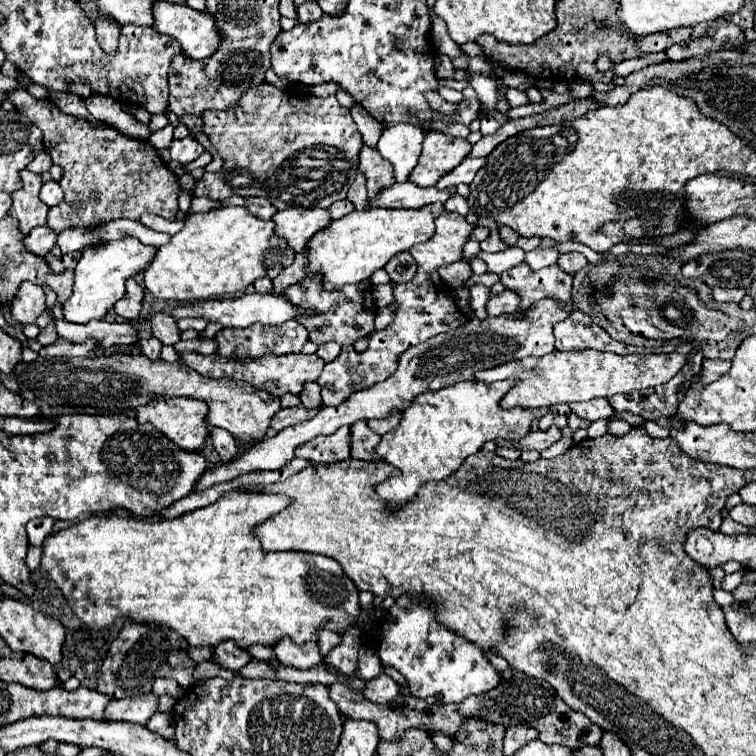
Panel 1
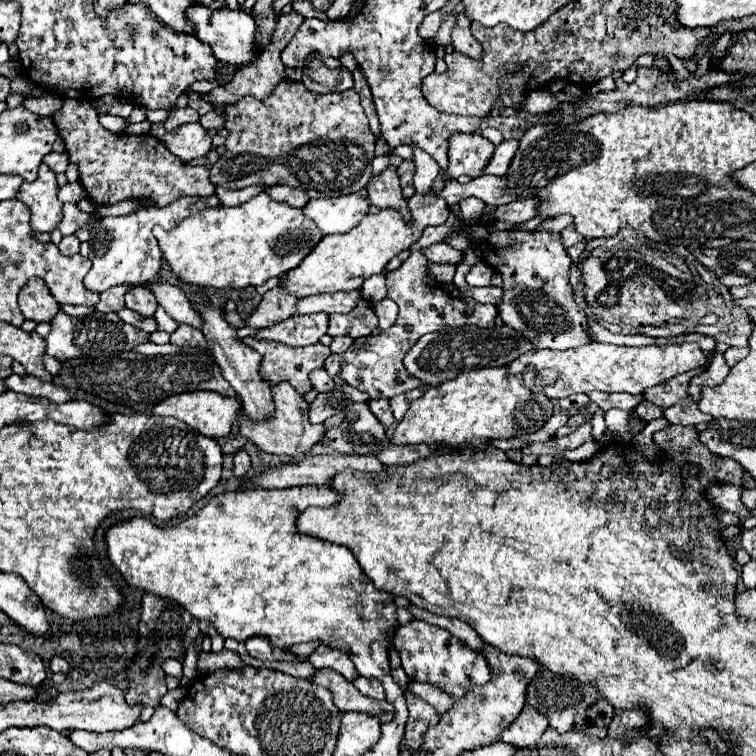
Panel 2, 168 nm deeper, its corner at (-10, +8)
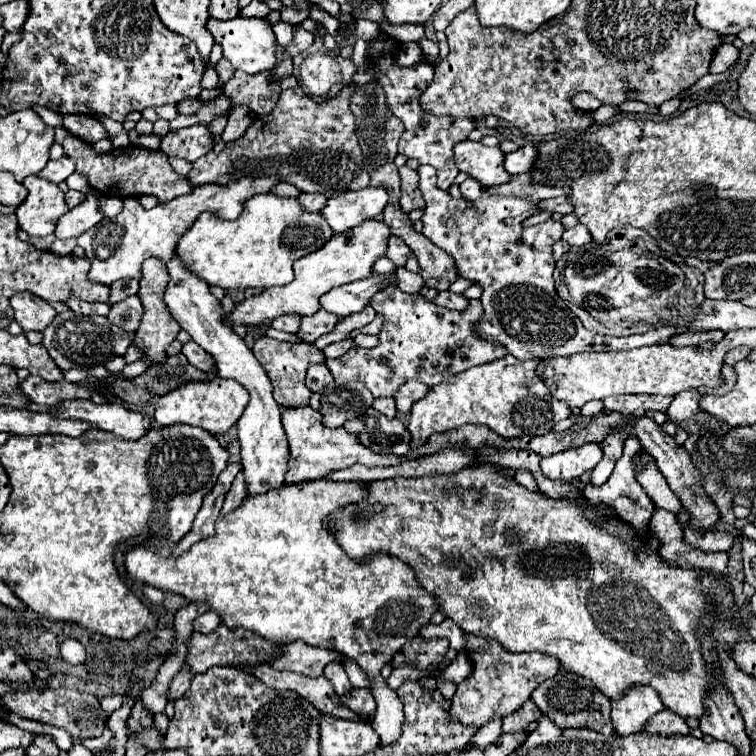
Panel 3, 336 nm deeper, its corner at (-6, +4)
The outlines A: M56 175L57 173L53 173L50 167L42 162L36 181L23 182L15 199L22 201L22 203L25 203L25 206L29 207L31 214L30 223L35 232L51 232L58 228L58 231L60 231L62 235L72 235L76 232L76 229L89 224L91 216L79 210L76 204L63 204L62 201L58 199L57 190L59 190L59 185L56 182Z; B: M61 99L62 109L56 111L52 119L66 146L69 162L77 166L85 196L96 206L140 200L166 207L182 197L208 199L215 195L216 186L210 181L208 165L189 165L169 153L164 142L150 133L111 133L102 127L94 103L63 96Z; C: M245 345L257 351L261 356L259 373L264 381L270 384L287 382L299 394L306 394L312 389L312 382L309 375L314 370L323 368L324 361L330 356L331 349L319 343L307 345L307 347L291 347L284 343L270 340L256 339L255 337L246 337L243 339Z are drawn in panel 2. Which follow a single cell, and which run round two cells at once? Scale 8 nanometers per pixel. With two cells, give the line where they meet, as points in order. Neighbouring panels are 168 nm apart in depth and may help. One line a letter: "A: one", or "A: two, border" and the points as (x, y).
A: two, border (63, 204), (62, 215), (56, 224), (57, 227)
B: one
C: one

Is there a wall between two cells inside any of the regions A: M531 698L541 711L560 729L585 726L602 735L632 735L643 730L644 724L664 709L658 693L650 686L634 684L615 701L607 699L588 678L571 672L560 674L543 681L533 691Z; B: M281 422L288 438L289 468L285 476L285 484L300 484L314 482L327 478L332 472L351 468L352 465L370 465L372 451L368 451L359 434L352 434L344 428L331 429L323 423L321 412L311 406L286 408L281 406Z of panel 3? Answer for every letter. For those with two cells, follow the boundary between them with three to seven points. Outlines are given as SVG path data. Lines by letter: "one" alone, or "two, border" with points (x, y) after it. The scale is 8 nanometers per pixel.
A: two, border (611, 701), (610, 719), (615, 733)
B: one

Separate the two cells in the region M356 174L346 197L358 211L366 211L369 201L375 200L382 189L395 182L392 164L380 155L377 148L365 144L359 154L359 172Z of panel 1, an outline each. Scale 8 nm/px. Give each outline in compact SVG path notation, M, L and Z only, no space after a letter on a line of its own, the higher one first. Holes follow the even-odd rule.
M365 144L362 146L359 154L359 171L366 178L369 201L375 200L382 189L394 185L393 166L380 155L377 148L372 148L372 146Z
M361 171L356 174L354 181L352 181L352 185L348 187L346 197L353 203L355 210L366 211L369 208L366 178Z

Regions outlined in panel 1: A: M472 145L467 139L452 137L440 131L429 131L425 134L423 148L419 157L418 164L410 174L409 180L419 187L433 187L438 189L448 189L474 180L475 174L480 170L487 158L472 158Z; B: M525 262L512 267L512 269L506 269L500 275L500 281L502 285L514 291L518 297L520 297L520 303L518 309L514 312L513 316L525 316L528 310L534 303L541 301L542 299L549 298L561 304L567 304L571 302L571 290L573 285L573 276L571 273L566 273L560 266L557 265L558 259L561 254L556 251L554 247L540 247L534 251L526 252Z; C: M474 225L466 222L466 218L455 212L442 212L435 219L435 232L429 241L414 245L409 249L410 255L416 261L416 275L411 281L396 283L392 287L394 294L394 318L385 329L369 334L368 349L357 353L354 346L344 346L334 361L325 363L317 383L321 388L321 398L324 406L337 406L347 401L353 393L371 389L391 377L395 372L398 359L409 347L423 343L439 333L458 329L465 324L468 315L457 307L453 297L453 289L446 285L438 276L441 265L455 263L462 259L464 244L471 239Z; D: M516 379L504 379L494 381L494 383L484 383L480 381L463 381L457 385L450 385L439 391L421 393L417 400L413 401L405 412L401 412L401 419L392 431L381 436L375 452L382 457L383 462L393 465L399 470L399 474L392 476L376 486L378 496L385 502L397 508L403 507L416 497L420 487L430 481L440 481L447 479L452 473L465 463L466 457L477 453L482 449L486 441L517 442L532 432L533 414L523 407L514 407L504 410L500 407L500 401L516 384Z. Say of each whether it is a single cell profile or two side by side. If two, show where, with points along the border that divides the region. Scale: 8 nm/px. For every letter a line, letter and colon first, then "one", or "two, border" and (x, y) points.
A: two, border (468, 156), (450, 172), (434, 185)
B: two, border (524, 262), (534, 270), (541, 269), (549, 264), (556, 264)
C: one
D: one

